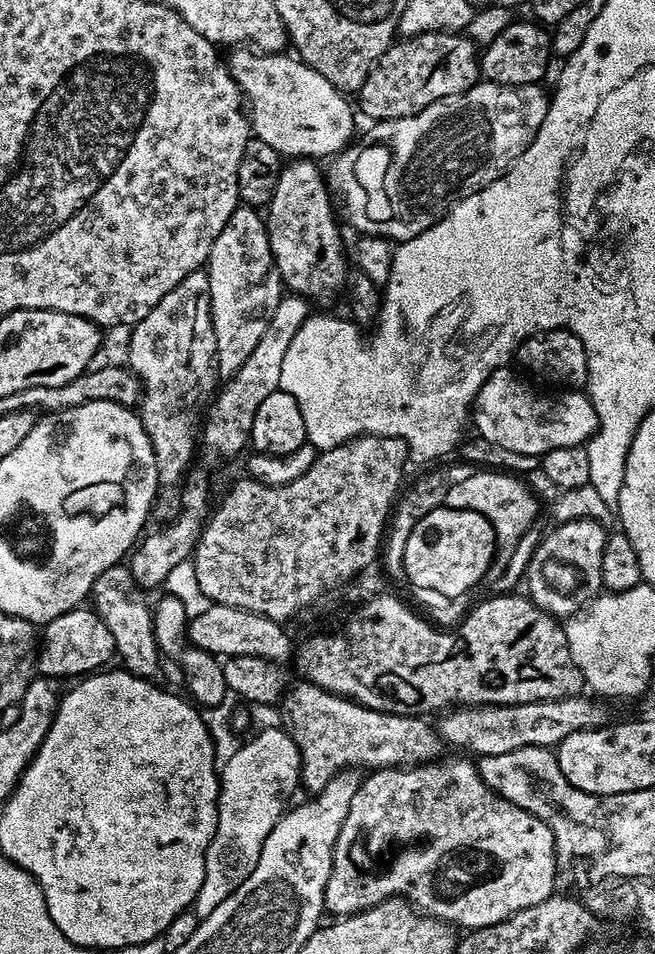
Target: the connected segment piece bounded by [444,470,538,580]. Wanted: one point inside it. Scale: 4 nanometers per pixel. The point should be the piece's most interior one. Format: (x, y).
(507, 502)

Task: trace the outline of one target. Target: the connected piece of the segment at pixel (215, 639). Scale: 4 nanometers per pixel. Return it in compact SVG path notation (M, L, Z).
M209 603L206 610L195 613L186 624L186 640L191 647L200 648L217 658L257 656L263 660L284 662L294 652L294 643L279 620L271 620L257 612L234 606Z

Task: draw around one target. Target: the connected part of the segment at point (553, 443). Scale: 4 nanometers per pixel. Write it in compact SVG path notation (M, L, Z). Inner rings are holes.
M511 367L494 370L478 390L470 413L478 436L494 446L502 446L517 454L545 456L550 450L566 446L584 446L598 432L598 418L590 398L580 390L544 390L539 392L527 384L523 375L515 376Z

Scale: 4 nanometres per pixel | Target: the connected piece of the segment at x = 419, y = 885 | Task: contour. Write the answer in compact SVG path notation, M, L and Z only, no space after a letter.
M448 759L432 761L431 764L411 765L407 768L375 769L361 781L358 793L354 794L354 798L351 799L350 812L346 822L343 823L342 830L339 831L338 841L335 842L330 878L324 895L325 913L333 912L333 917L343 918L354 912L373 908L383 900L403 898L426 916L444 920L447 924L460 930L471 930L494 926L505 920L507 916L513 916L518 910L534 906L553 895L554 889L557 887L556 847L550 826L546 826L546 822L542 822L534 814L514 806L508 799L502 798L492 788L486 786L473 761L470 763L466 760Z

